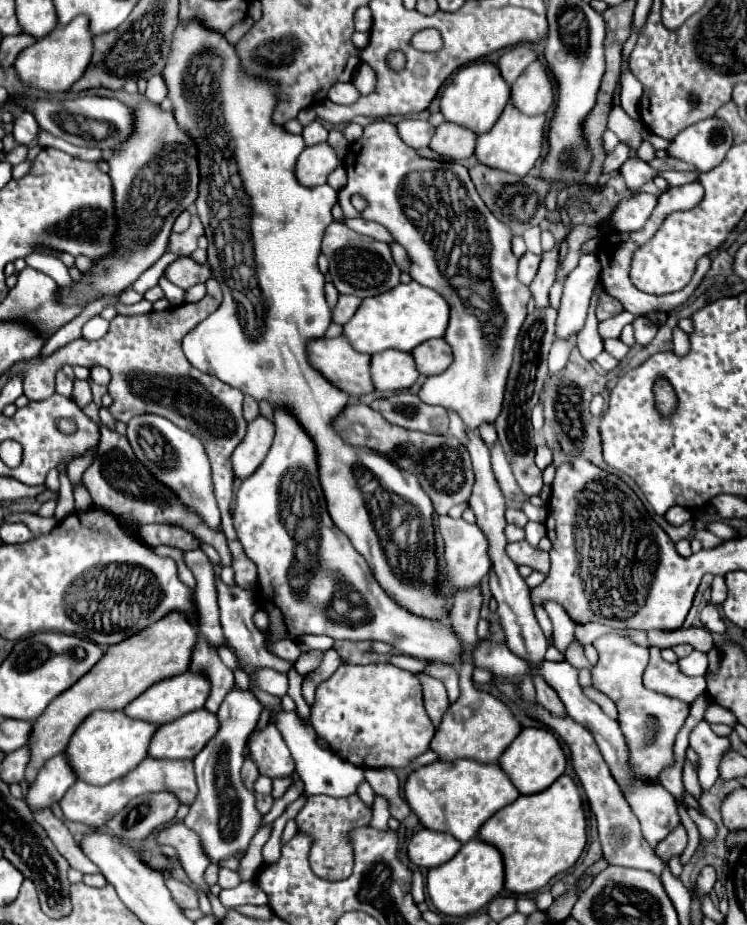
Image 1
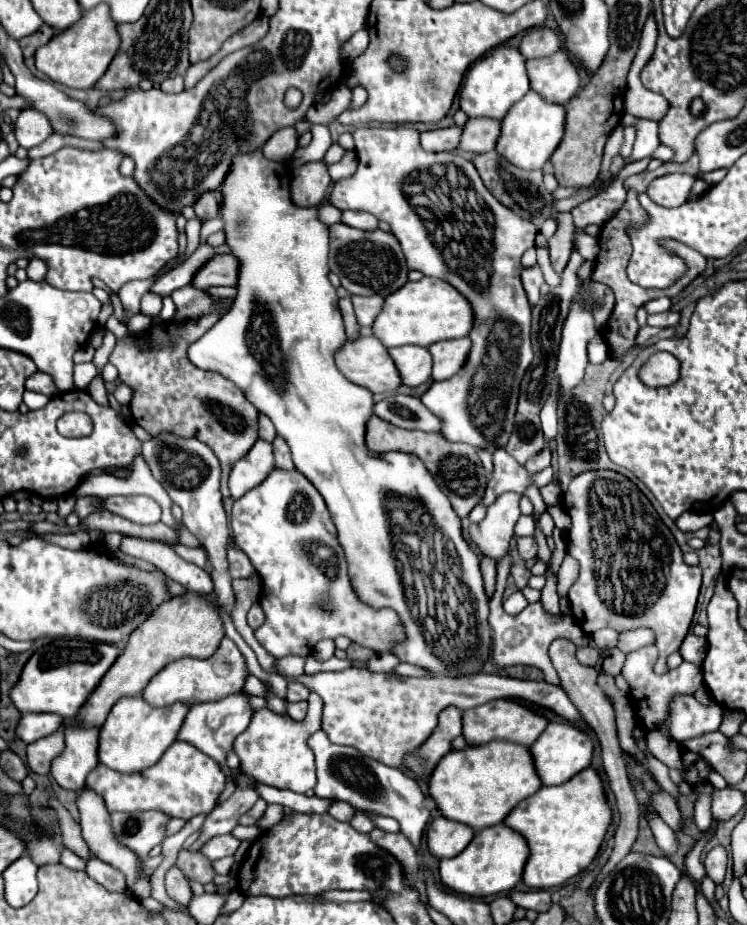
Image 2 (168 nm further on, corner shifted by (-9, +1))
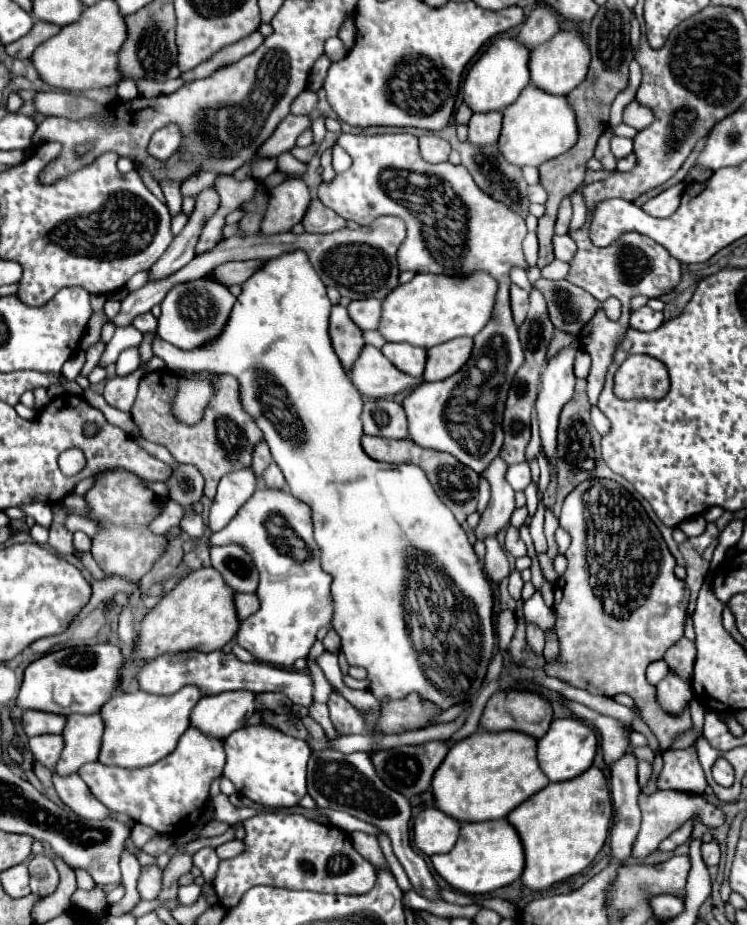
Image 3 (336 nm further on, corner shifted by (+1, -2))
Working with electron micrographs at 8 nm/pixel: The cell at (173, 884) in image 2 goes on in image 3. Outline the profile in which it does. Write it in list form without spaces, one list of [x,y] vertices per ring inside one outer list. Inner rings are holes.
[[[156,865],[142,867],[138,877],[138,893],[142,899],[152,901],[158,897],[158,889],[162,887],[162,871]]]

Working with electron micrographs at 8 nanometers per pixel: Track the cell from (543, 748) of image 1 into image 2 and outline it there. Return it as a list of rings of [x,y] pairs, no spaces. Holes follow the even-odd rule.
[[[554,722],[554,724],[548,724],[546,730],[540,734],[540,738],[530,746],[530,754],[534,760],[536,772],[540,774],[542,786],[556,786],[556,784],[568,782],[574,774],[588,768],[592,758],[592,742],[582,730],[574,728],[572,724]]]

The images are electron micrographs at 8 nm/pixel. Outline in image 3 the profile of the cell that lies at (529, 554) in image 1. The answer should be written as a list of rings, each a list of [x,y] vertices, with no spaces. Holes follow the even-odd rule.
[[[508,525],[508,529],[506,529],[506,543],[504,543],[504,547],[514,557],[524,557],[526,555],[526,545],[520,539],[520,531],[516,527],[512,527],[512,525]]]

